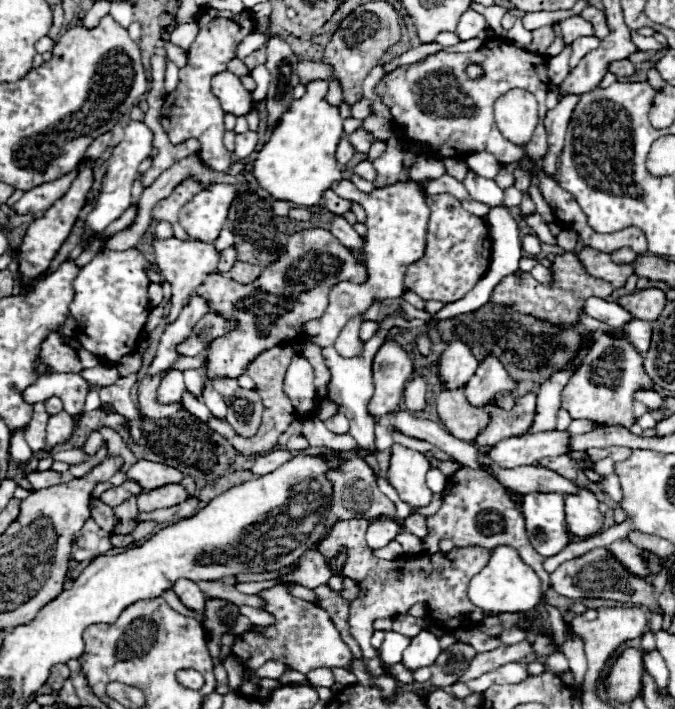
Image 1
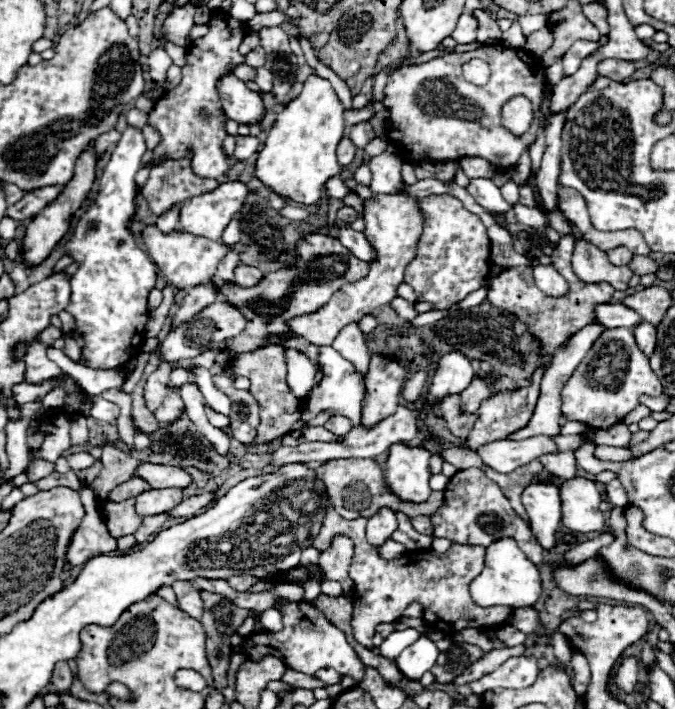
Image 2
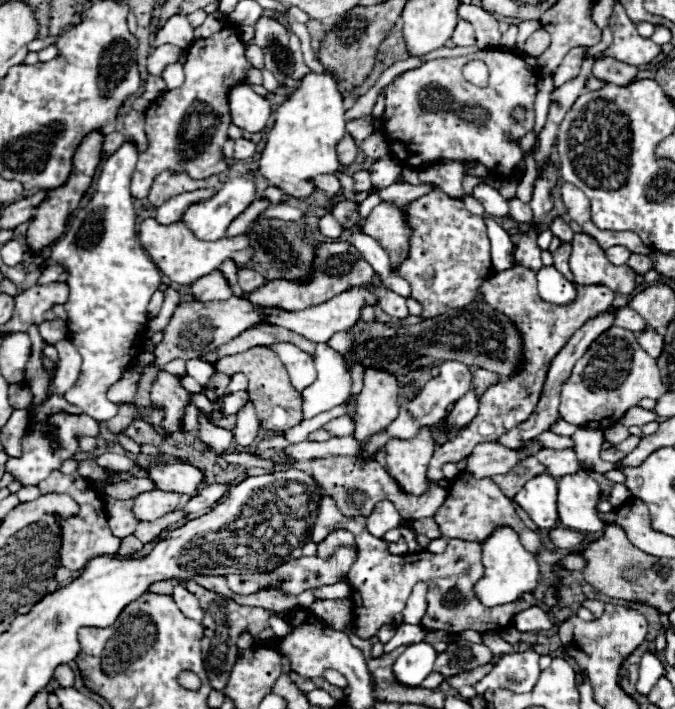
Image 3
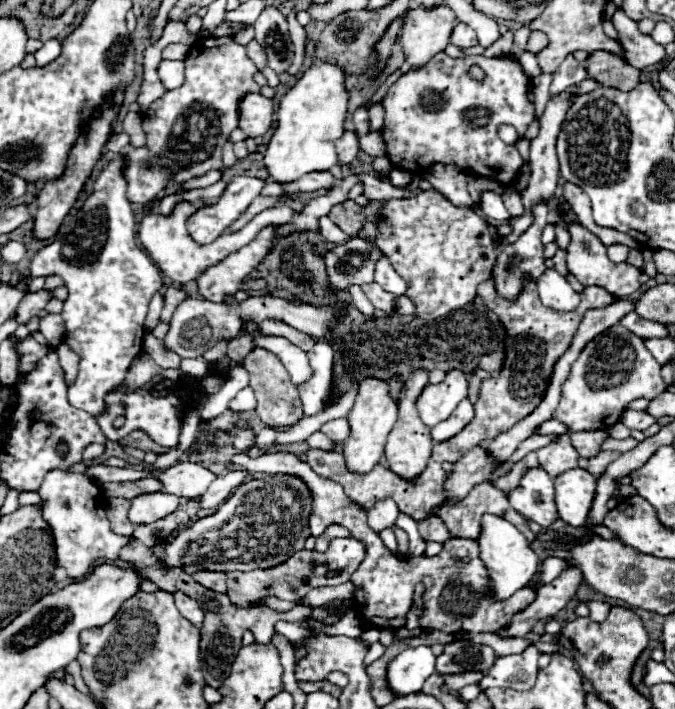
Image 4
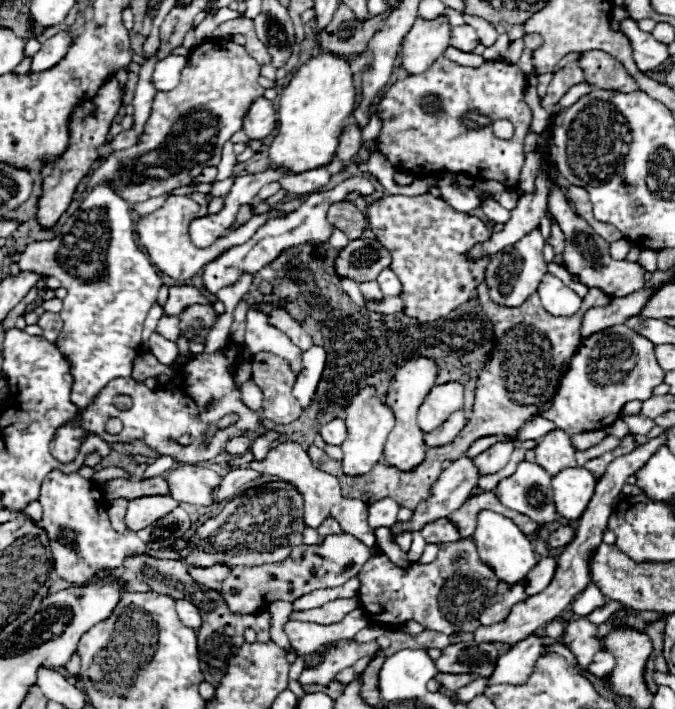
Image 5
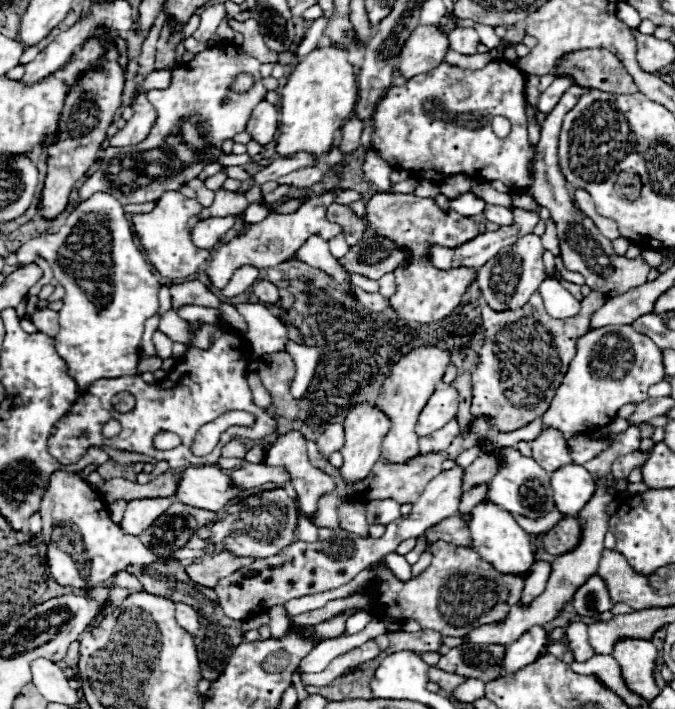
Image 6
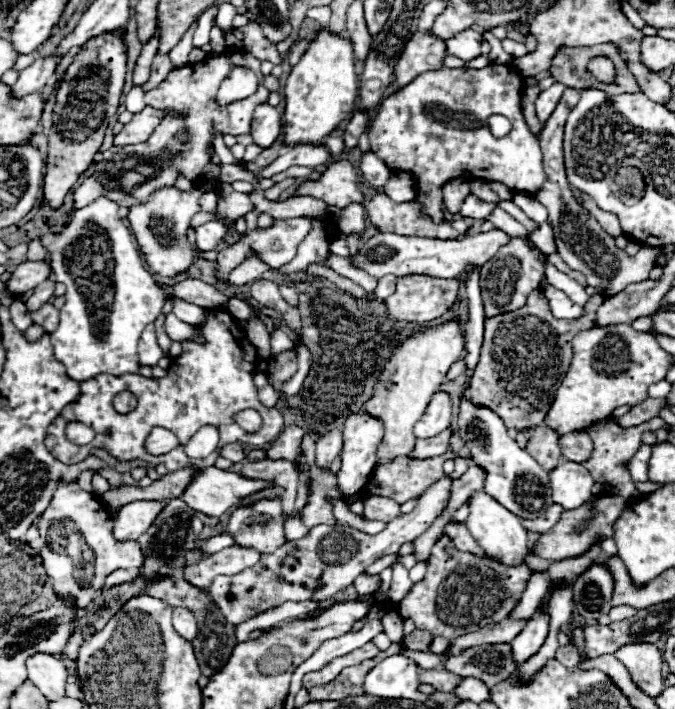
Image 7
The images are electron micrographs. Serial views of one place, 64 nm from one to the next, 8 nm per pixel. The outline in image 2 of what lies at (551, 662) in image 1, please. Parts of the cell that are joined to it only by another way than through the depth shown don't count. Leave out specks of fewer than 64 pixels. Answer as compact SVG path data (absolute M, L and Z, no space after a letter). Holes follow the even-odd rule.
M558 630L554 634L554 656L556 656L556 660L560 664L568 664L570 662L570 644Z

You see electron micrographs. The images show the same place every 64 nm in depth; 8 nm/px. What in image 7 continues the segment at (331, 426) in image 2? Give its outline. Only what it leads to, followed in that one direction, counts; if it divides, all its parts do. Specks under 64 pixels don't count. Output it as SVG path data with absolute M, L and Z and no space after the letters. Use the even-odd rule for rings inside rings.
M334 428L316 442L316 466L328 470L332 460L340 454L340 450L342 450L342 430Z

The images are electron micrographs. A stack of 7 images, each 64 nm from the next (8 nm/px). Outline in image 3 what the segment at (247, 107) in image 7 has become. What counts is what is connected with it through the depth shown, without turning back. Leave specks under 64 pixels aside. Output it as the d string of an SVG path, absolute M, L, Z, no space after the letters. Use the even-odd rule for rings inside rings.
M228 26L210 38L192 42L184 62L184 84L164 92L164 96L148 106L144 126L148 148L138 154L136 172L132 172L132 198L146 200L154 178L164 170L176 170L190 178L206 178L228 168L222 154L222 144L228 140L228 126L232 124L228 92L236 84L246 84L246 70L250 68L252 64L244 56L244 44L236 36L234 26Z

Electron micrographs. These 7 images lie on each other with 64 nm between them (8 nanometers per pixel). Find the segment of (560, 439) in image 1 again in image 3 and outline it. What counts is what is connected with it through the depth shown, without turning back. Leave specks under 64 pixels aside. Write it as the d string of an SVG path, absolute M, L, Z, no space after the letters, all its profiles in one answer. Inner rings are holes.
M484 442L470 452L466 468L462 472L472 474L474 478L492 478L494 474L506 474L514 464L530 454L536 454L540 448L542 446L530 446L526 452L518 454L516 450L506 450L496 442Z

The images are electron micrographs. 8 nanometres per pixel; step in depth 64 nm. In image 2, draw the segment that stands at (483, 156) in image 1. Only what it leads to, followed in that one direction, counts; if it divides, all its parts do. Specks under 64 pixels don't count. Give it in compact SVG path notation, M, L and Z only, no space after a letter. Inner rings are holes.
M464 158L460 160L460 166L470 178L492 178L496 174L496 168L484 158Z

